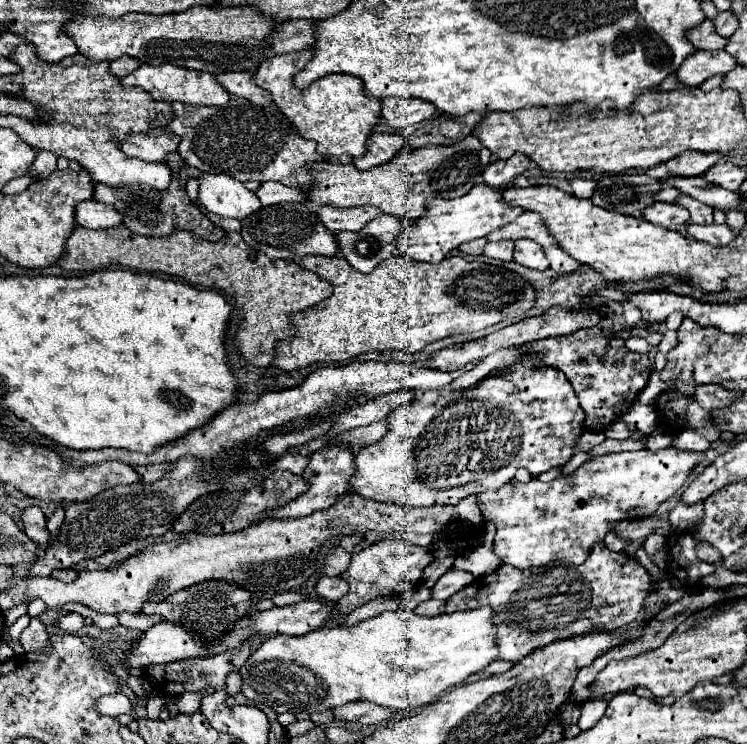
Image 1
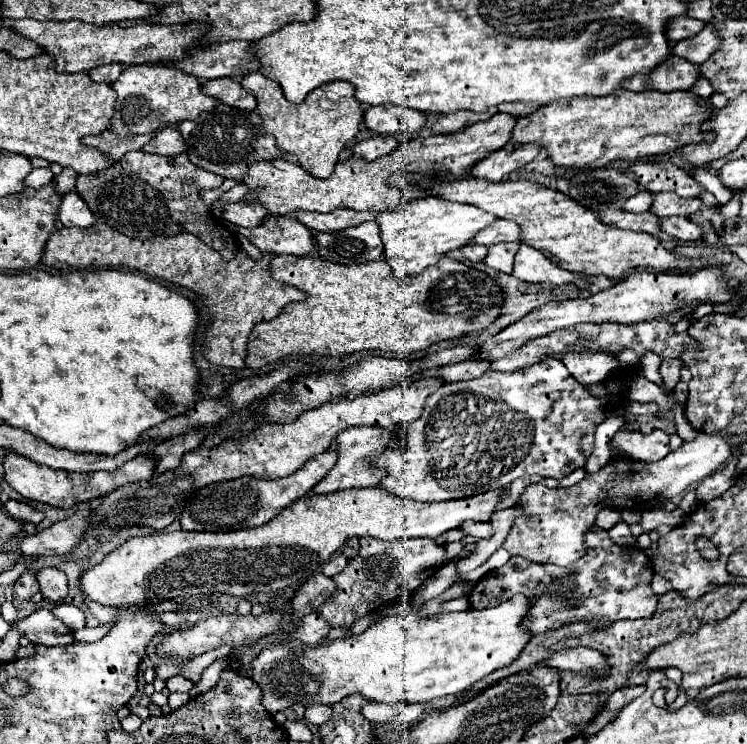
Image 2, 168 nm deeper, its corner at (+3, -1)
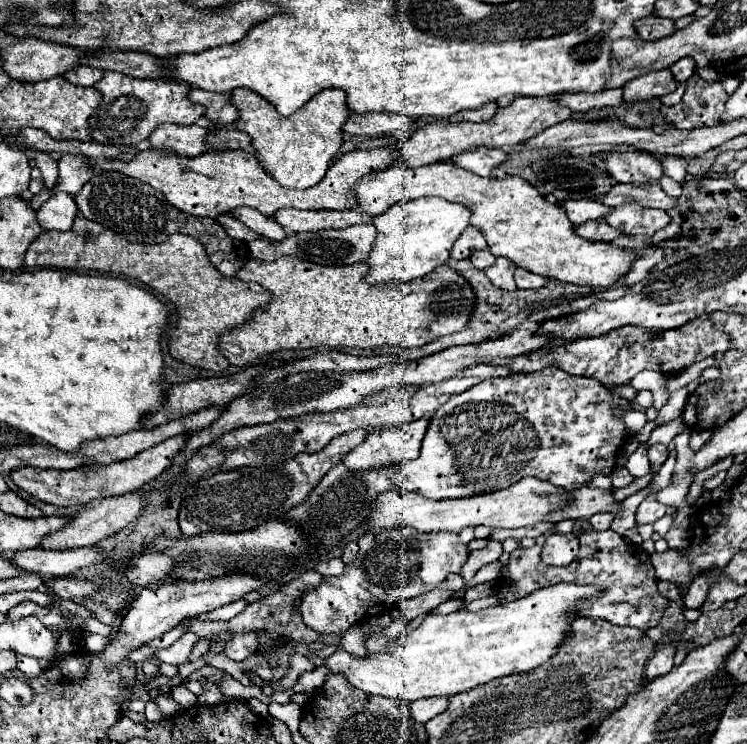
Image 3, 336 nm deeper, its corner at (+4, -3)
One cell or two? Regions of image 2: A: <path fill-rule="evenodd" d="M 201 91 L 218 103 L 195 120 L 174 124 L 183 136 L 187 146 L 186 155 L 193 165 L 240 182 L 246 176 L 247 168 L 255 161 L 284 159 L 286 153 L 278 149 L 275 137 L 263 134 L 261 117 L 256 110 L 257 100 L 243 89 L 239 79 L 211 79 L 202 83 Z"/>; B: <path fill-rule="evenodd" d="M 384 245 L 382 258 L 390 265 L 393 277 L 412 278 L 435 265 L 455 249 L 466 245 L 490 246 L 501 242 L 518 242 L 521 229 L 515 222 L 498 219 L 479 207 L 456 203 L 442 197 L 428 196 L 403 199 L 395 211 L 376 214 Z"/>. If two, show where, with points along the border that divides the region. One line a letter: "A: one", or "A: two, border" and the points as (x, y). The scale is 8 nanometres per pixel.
A: two, border (218, 102), (220, 101), (244, 110), (255, 110)
B: two, border (496, 219), (481, 228), (466, 244)

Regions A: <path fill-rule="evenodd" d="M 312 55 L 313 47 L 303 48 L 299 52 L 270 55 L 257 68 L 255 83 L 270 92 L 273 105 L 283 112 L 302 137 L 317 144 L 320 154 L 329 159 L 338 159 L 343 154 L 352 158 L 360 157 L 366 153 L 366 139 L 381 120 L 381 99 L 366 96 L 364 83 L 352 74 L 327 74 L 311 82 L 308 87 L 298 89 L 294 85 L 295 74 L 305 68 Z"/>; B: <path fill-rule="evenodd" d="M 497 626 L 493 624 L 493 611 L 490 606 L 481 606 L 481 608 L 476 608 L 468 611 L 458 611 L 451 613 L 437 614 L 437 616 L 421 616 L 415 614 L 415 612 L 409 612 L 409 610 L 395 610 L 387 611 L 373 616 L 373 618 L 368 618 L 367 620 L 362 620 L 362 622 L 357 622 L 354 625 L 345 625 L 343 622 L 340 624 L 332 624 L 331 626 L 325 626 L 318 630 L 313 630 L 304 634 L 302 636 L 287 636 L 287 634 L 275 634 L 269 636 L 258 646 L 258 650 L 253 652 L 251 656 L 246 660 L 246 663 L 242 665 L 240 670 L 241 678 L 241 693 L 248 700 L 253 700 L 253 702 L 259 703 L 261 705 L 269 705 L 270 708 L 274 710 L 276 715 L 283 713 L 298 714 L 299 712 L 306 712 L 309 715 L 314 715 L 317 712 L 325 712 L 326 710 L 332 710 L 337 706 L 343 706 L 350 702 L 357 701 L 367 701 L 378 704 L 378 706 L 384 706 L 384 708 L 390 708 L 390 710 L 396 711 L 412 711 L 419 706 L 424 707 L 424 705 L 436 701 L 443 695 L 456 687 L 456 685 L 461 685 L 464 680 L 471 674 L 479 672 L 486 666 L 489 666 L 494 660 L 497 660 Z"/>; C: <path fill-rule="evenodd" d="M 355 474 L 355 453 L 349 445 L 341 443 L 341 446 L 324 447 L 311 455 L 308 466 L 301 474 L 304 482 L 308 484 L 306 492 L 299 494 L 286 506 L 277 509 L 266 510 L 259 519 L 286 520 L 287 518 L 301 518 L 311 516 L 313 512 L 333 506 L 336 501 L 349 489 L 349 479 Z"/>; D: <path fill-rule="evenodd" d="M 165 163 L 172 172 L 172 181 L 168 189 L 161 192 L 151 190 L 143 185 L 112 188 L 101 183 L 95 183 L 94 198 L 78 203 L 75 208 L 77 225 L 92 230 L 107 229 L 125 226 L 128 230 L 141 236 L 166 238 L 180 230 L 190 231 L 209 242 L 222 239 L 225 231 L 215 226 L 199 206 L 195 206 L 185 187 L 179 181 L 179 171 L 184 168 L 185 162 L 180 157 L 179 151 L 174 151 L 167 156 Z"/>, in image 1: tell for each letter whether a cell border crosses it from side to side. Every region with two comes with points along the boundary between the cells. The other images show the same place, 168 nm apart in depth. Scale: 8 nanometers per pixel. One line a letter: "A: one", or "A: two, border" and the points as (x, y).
A: one
B: one
C: one
D: two, border (92, 199), (111, 205), (122, 216), (123, 224)

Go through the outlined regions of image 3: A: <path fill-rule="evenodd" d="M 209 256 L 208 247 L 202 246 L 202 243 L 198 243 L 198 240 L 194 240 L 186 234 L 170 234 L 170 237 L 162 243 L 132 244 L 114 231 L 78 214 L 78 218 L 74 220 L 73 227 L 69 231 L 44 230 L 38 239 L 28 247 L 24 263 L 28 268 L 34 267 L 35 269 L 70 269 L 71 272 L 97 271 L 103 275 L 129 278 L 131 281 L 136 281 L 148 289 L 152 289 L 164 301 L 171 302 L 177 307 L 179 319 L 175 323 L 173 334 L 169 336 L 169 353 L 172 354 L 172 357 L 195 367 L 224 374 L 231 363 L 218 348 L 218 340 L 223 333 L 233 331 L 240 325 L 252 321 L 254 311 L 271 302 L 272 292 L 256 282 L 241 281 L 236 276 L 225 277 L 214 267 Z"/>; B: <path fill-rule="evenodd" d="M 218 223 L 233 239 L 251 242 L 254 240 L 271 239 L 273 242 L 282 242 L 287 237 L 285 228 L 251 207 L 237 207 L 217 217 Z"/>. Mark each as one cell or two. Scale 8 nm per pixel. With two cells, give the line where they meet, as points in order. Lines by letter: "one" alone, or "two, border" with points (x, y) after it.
A: one
B: two, border (227, 213), (246, 225), (265, 238)

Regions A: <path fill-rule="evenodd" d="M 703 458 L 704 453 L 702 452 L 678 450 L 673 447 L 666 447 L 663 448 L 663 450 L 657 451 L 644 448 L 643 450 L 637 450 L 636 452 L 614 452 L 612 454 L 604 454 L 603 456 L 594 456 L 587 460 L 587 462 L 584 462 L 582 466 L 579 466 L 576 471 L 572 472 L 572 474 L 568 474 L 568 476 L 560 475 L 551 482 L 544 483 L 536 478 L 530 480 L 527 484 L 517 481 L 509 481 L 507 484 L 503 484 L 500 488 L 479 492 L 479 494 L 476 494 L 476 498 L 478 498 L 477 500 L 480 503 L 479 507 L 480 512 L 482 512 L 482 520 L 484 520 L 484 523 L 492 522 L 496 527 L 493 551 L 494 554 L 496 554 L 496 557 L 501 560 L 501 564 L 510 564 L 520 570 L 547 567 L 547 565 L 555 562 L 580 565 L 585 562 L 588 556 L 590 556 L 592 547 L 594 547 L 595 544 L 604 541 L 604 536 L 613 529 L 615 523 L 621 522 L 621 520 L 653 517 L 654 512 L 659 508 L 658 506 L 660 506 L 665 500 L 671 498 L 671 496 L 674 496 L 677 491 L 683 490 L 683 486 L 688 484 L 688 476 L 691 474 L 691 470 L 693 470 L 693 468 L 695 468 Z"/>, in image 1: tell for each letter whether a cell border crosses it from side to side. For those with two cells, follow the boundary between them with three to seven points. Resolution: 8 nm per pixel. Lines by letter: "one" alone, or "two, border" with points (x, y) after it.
A: one

